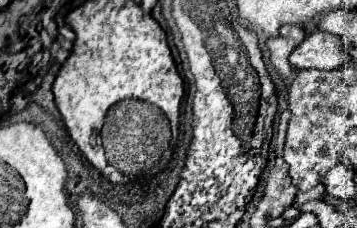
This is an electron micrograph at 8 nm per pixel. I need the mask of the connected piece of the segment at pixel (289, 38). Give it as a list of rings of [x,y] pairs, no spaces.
[[[282,26],[280,34],[276,38],[268,38],[268,48],[270,48],[270,60],[276,66],[276,70],[282,74],[282,78],[288,82],[290,72],[294,70],[288,62],[288,56],[292,50],[304,40],[304,30],[300,26]]]

